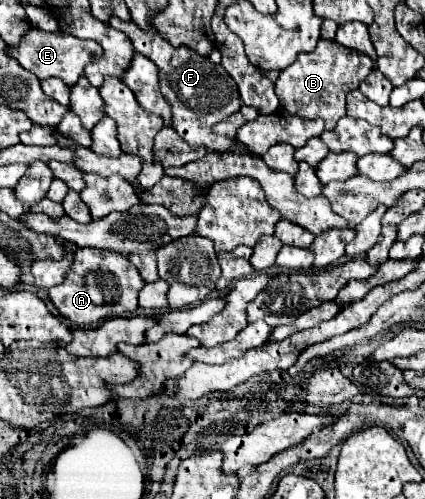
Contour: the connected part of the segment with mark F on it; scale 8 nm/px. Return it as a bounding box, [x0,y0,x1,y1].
[110,19,242,151]

